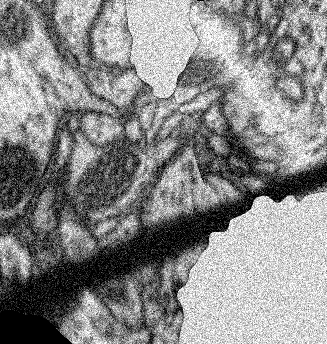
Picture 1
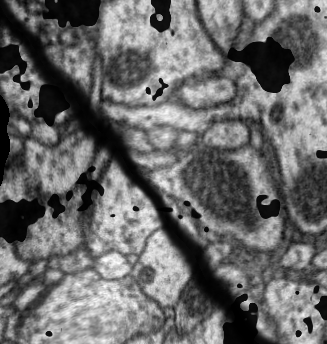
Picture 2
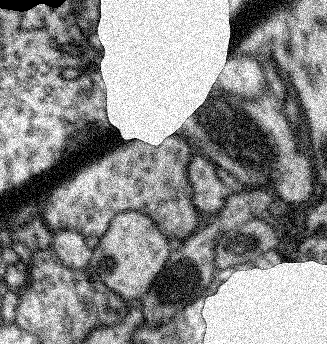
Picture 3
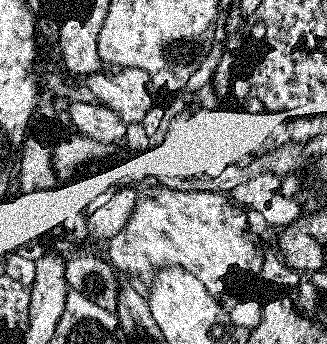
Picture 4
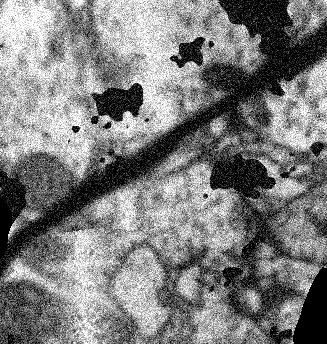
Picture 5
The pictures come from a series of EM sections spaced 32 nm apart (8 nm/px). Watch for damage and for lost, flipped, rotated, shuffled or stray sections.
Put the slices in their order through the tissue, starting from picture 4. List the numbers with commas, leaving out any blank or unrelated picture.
4, 5, 1, 3, 2

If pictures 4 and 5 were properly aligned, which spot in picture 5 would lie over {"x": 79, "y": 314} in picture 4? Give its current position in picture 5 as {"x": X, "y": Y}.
{"x": 14, "y": 277}

